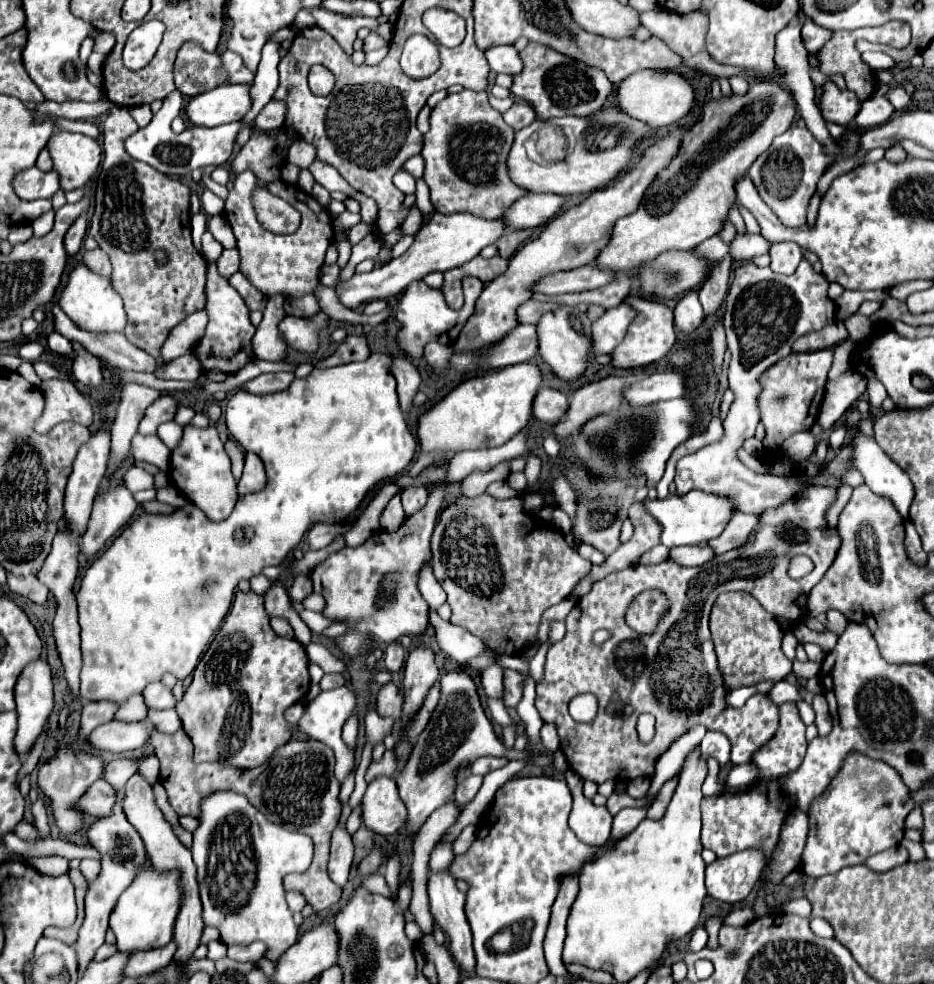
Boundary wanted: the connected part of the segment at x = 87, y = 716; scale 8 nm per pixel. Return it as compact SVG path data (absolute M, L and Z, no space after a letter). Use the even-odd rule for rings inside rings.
M88 701L82 709L82 721L80 721L80 735L90 735L96 725L102 725L106 721L114 719L118 705L108 701Z

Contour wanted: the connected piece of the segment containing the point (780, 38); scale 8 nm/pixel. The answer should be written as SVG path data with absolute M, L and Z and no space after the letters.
M792 21L784 31L780 31L780 35L776 35L776 65L780 65L786 75L784 75L784 87L788 87L794 95L796 95L796 103L798 103L798 113L804 117L806 121L806 127L814 133L814 137L826 147L826 151L834 157L840 159L838 155L838 149L832 141L832 137L828 135L828 129L826 129L826 123L824 123L824 117L820 115L818 107L814 105L814 83L810 79L810 67L808 67L808 51L802 43L802 37L800 37L800 29L802 29L802 23L800 21Z

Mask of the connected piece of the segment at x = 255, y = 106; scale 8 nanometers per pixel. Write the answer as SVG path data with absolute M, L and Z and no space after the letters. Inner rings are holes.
M268 41L262 49L261 60L250 88L252 109L244 117L244 121L254 119L264 109L264 105L272 99L278 87L278 49L280 49L278 41Z

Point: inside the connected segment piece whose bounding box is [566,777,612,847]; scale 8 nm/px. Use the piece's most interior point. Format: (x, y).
(592, 825)

